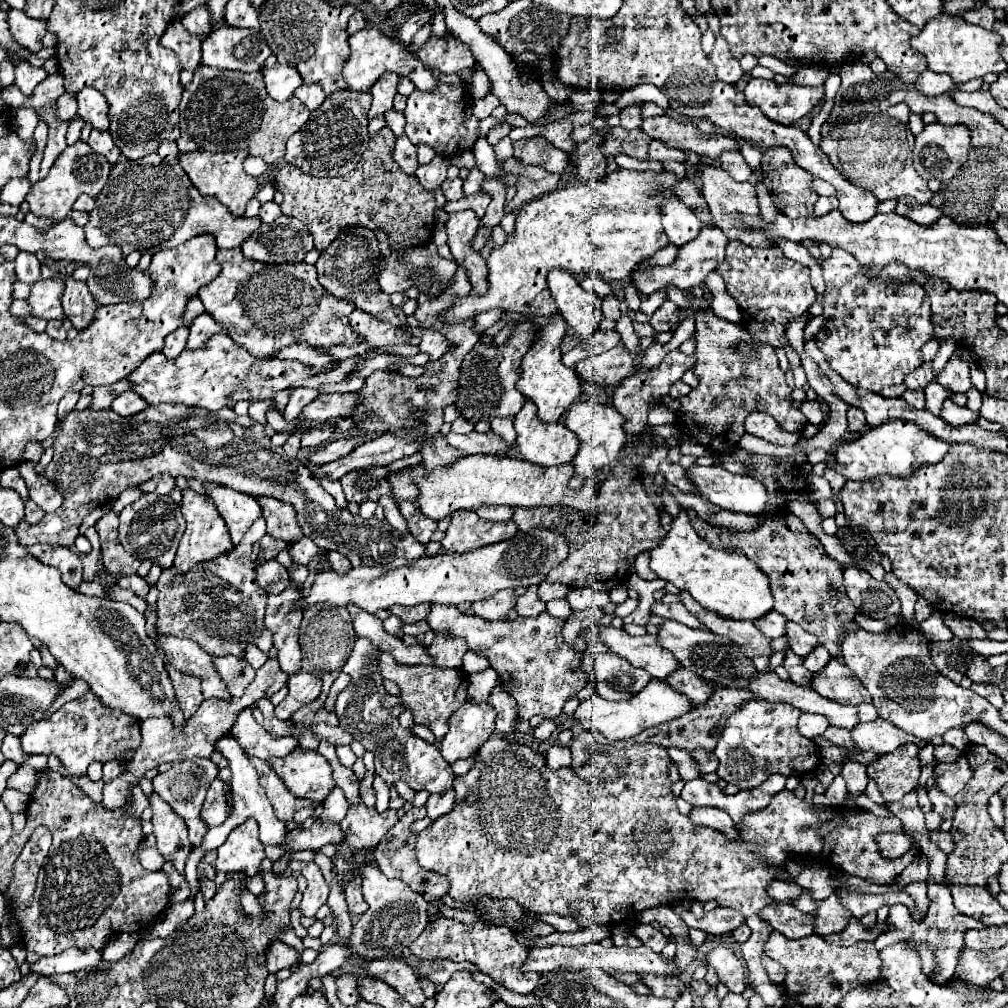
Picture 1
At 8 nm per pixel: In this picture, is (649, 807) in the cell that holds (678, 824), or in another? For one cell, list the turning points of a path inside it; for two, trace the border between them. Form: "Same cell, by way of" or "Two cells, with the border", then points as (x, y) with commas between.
Same cell, by way of (661, 812)

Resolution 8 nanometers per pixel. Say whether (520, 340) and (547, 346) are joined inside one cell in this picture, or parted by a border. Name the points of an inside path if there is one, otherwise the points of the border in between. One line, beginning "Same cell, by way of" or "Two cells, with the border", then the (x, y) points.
Two cells, with the border (526, 401), (526, 396), (523, 396), (517, 390), (516, 385), (518, 379), (520, 379), (523, 356), (530, 350), (534, 341)

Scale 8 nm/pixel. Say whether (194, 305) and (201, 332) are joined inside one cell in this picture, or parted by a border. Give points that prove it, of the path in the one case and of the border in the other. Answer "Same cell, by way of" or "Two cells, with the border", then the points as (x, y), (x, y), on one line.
Two cells, with the border (188, 327), (191, 327), (193, 320), (197, 318), (199, 314), (202, 314), (204, 311)

